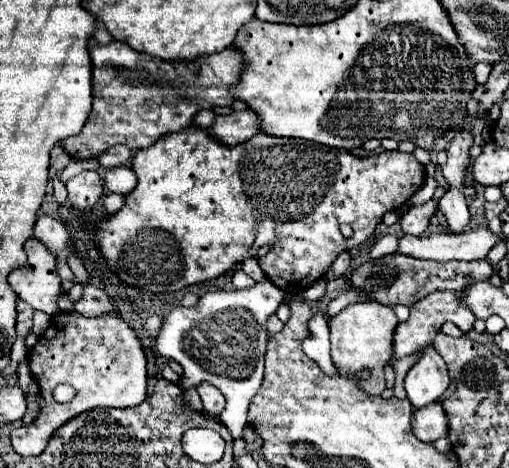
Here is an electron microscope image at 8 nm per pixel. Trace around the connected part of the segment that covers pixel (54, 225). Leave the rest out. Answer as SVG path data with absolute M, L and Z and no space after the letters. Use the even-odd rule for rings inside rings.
M39 216L35 226L33 226L33 234L45 242L45 246L49 246L49 250L53 250L53 254L57 254L57 272L59 278L65 280L73 280L73 272L67 266L67 256L69 256L69 248L67 248L67 240L69 240L69 232L65 228L65 224L61 220L55 220L51 216Z

